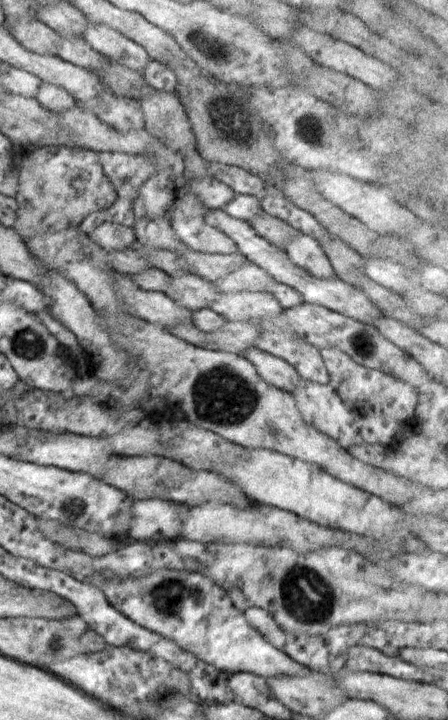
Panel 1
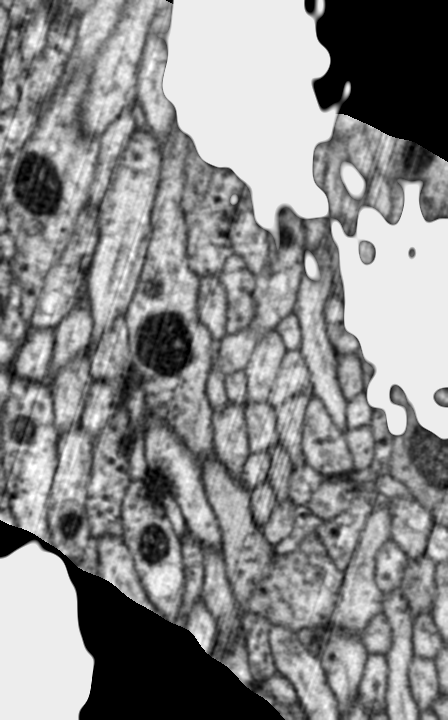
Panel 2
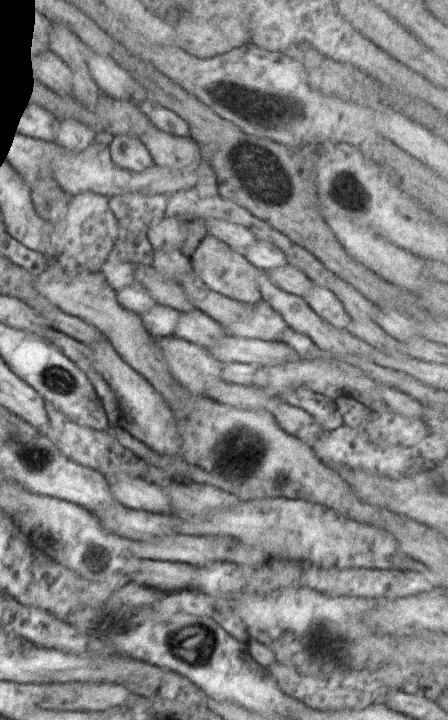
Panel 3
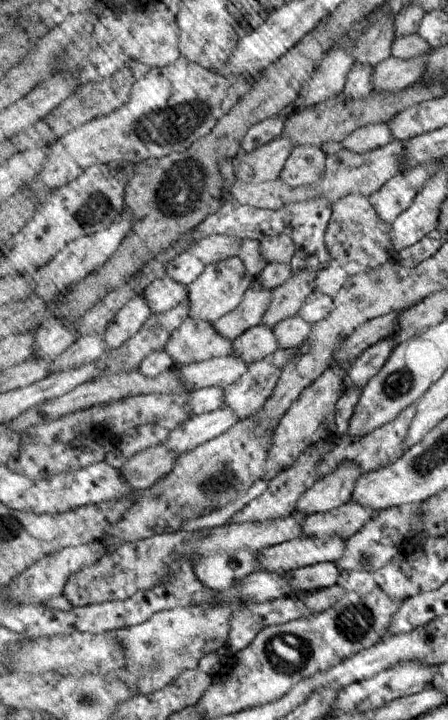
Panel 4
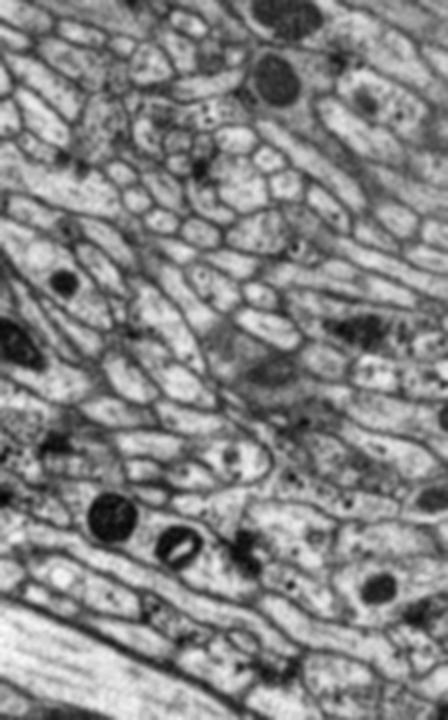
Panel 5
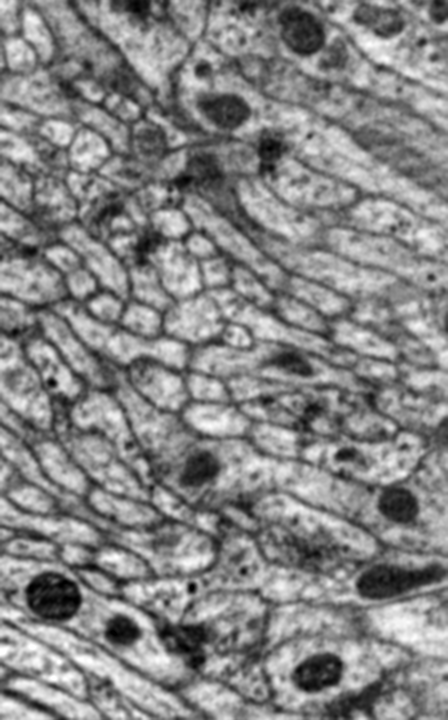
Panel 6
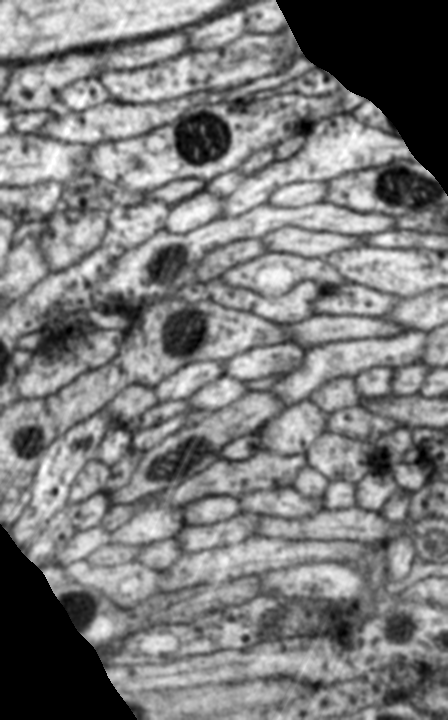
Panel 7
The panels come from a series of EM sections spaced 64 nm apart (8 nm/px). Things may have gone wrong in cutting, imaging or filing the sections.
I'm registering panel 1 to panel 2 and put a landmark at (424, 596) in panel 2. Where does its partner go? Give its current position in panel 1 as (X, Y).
(106, 66)

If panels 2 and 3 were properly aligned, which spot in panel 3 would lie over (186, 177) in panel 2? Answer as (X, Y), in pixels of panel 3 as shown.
(385, 504)

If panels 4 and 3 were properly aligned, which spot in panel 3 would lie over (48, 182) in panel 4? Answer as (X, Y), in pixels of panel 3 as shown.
(390, 158)

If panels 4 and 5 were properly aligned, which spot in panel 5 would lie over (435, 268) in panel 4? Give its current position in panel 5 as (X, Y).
(22, 168)

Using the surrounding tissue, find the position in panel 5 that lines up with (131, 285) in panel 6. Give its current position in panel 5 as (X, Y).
(185, 197)

